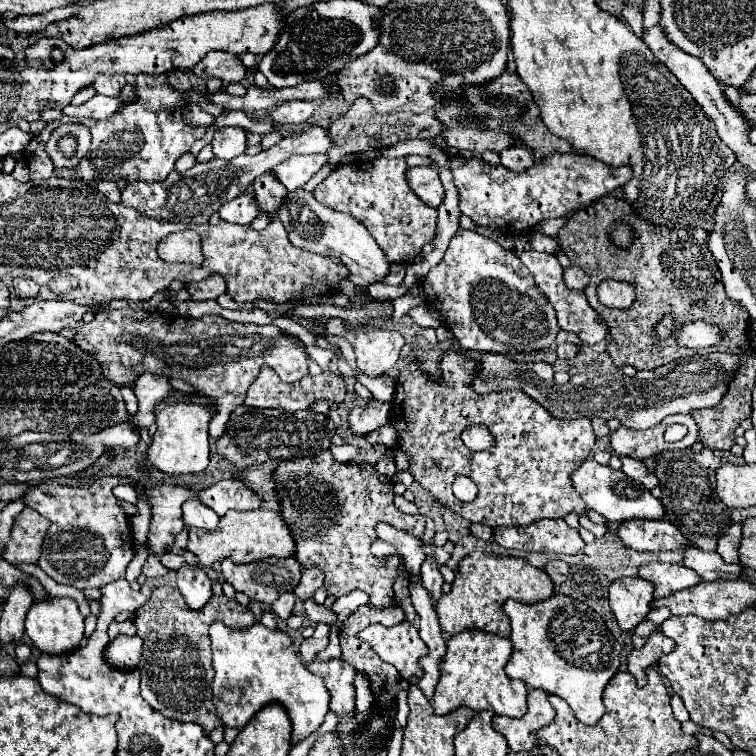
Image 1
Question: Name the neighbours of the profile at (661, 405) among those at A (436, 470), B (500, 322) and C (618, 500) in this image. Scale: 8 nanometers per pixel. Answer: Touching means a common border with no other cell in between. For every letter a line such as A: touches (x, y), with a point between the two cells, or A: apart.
A: touches (524, 393)
B: touches (497, 353)
C: apart

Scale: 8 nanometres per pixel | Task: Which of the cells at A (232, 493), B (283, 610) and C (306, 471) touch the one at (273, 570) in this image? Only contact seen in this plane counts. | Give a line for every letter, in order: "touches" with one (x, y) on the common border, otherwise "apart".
A: apart
B: touches (280, 595)
C: touches (298, 561)

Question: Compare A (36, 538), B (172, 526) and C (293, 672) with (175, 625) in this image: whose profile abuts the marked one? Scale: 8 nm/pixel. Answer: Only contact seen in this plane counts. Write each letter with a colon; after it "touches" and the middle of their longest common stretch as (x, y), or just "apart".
A: apart
B: apart
C: touches (225, 626)

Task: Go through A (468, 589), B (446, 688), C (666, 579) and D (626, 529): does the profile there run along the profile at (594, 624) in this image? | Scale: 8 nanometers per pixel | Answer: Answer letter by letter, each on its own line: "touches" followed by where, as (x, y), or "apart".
A: touches (523, 602)
B: touches (506, 664)
C: apart
D: apart

